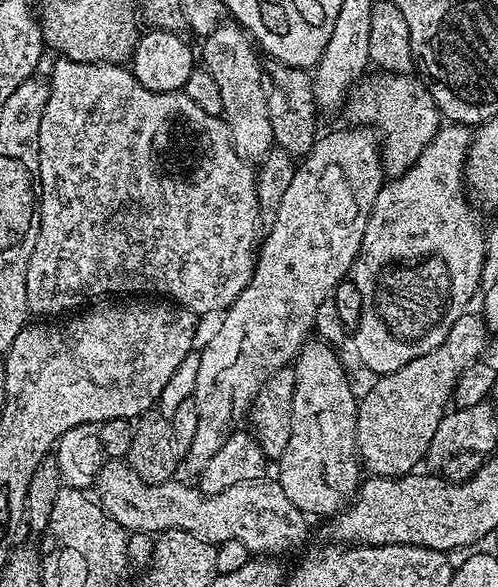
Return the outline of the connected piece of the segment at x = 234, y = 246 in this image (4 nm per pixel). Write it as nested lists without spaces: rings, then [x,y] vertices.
[[[62,57],[54,60],[55,68],[49,74],[49,101],[43,110],[41,117],[41,133],[39,134],[39,173],[37,176],[37,241],[33,253],[29,257],[29,269],[27,270],[27,310],[28,312],[37,314],[39,317],[59,317],[64,313],[74,312],[76,309],[82,308],[84,305],[90,304],[92,301],[99,301],[102,295],[111,295],[107,297],[131,297],[136,293],[147,293],[143,291],[156,291],[156,296],[166,297],[168,300],[174,301],[181,307],[187,307],[194,311],[196,316],[203,317],[210,311],[222,313],[230,307],[231,302],[236,299],[243,290],[249,285],[251,274],[255,272],[255,260],[257,258],[257,240],[260,238],[261,220],[259,217],[259,206],[257,205],[257,185],[255,184],[256,172],[253,170],[252,164],[248,160],[242,159],[237,153],[237,149],[233,149],[233,141],[231,140],[231,129],[223,122],[222,118],[217,115],[205,113],[205,109],[201,109],[193,101],[189,101],[189,97],[184,95],[182,91],[170,91],[169,93],[157,93],[145,89],[145,85],[141,85],[141,81],[137,81],[137,77],[126,66],[117,63],[82,63],[73,59],[64,59]]]

